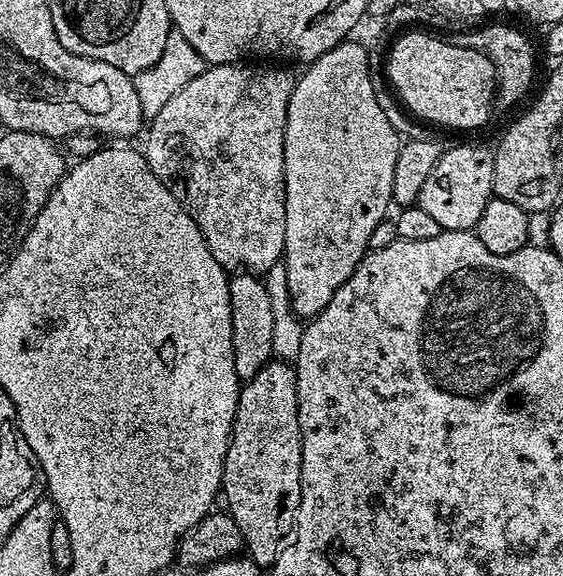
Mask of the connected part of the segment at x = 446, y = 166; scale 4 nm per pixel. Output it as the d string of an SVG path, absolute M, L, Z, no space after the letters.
M454 145L440 155L436 167L432 167L432 175L420 187L418 204L428 211L436 223L444 231L452 229L473 230L477 226L480 215L484 215L484 207L494 196L492 183L492 167L494 154L482 145Z

